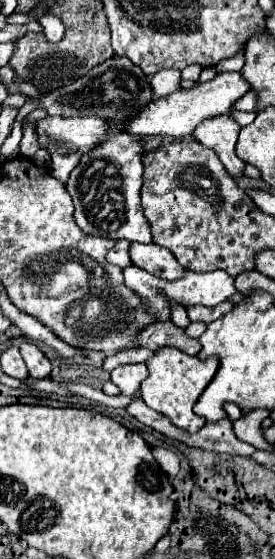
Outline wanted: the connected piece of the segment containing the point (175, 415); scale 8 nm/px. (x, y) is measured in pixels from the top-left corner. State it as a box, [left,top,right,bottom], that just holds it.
[140,346,218,432]

